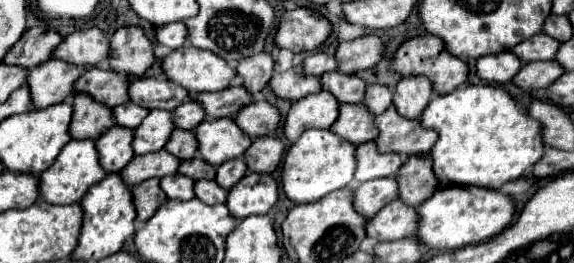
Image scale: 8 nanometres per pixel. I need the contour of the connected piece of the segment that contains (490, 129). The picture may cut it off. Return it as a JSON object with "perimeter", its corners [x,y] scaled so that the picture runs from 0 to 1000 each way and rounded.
{"perimeter":[[[848,319],[796,335],[779,365],[754,365],[730,456],[733,479],[754,487],[765,510],[758,555],[751,563],[751,608],[754,608],[754,662],[768,700],[834,707],[834,715],[869,722],[876,700],[915,662],[946,593],[949,570],[943,540],[939,464],[922,449],[915,418],[904,411],[901,388],[876,335],[862,335]]]}

